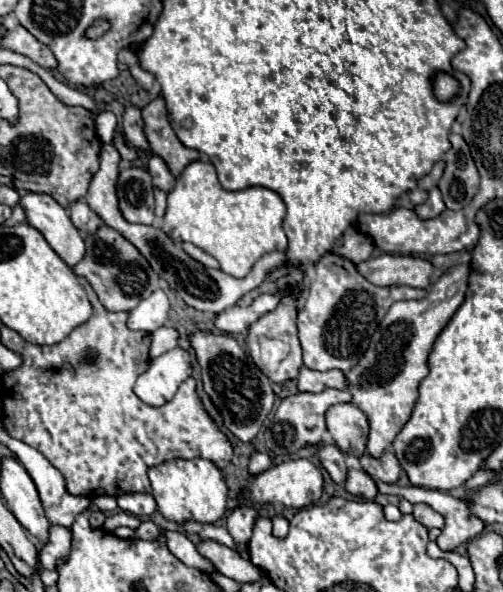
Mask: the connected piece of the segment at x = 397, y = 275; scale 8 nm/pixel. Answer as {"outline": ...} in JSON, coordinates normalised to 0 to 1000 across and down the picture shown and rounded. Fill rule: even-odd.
{"outline":[[[771,431],[728,438],[708,448],[712,461],[744,481],[815,481],[847,488],[855,481],[855,461],[863,458],[859,444],[819,431]]]}

